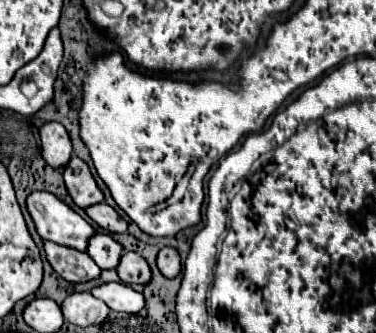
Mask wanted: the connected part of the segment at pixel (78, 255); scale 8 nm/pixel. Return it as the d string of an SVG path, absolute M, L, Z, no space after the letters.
M45 242L45 252L55 272L59 272L59 276L63 276L69 282L87 282L95 280L101 274L101 268L87 252L55 242Z

